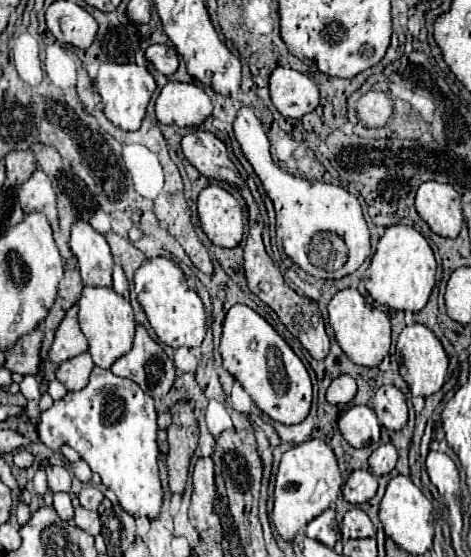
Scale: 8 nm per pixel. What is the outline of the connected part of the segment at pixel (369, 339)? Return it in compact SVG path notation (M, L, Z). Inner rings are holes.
M345 288L331 298L329 324L335 332L337 344L341 346L341 350L351 362L371 368L371 366L379 366L381 360L387 356L391 346L391 322L385 312L377 310L375 306L369 306L357 290Z

